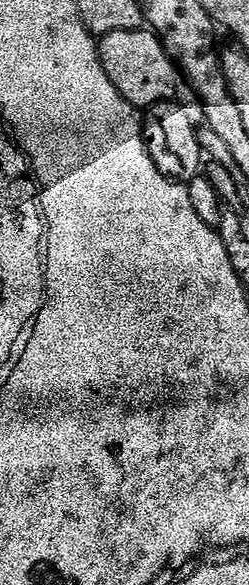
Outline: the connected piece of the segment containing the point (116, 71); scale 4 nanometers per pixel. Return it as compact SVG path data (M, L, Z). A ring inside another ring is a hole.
M144 27L137 31L113 31L99 42L99 58L105 67L105 75L117 87L117 91L130 105L150 107L176 96L175 88L181 85L181 74L162 41Z

